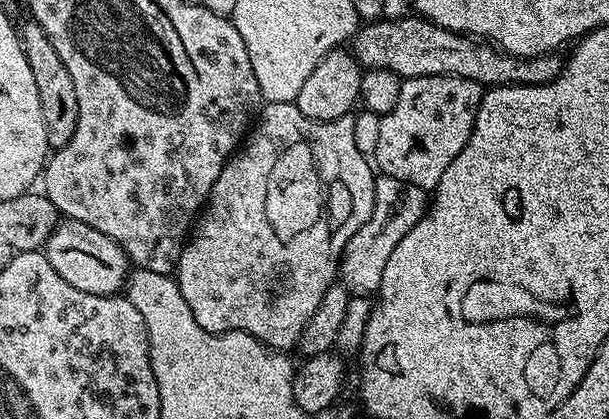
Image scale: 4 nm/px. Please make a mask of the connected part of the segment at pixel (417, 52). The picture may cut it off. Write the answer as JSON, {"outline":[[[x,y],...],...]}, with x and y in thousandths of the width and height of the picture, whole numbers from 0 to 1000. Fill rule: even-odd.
{"outline":[[[627,41],[588,62],[586,81],[576,95],[576,129],[594,162],[609,169],[635,165],[657,179],[660,191],[703,179],[745,179],[803,208],[821,208],[846,198],[901,198],[924,158],[923,143],[915,143],[916,134],[908,126],[860,141],[836,131],[801,100],[785,98],[775,84],[755,84],[750,74],[727,69],[704,45],[639,43]]]}

